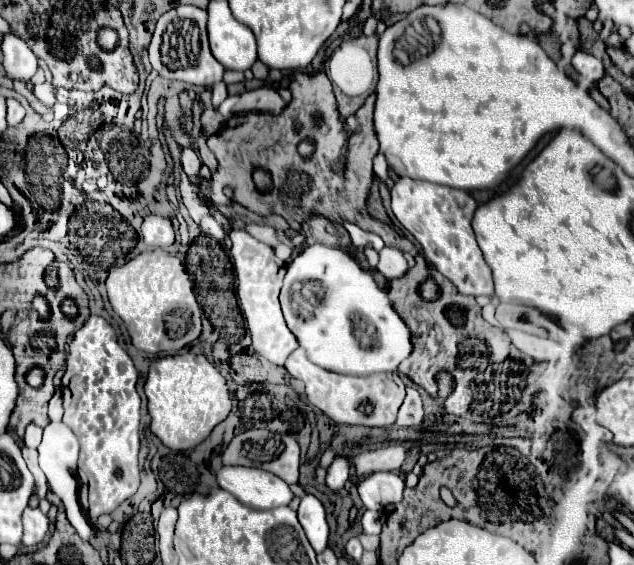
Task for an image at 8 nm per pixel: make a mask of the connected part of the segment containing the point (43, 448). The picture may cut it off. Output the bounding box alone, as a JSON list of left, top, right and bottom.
[38,422,92,540]

